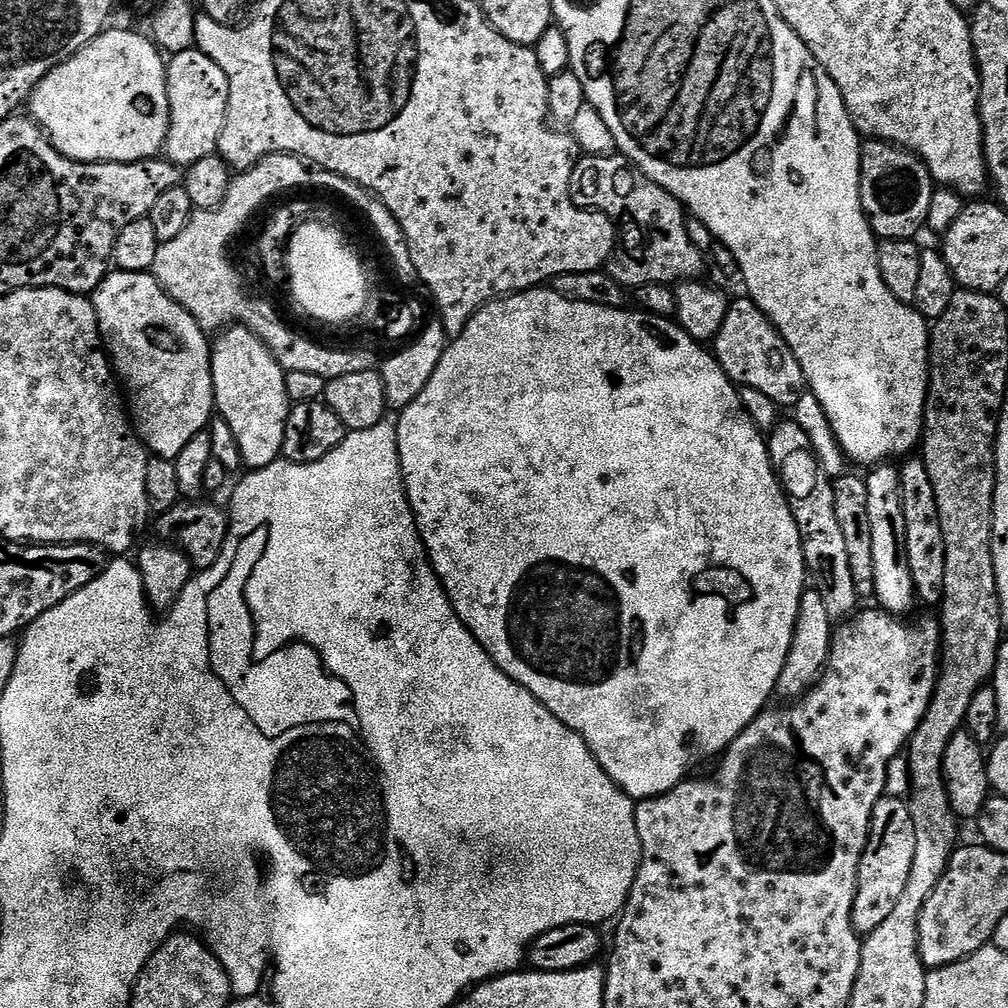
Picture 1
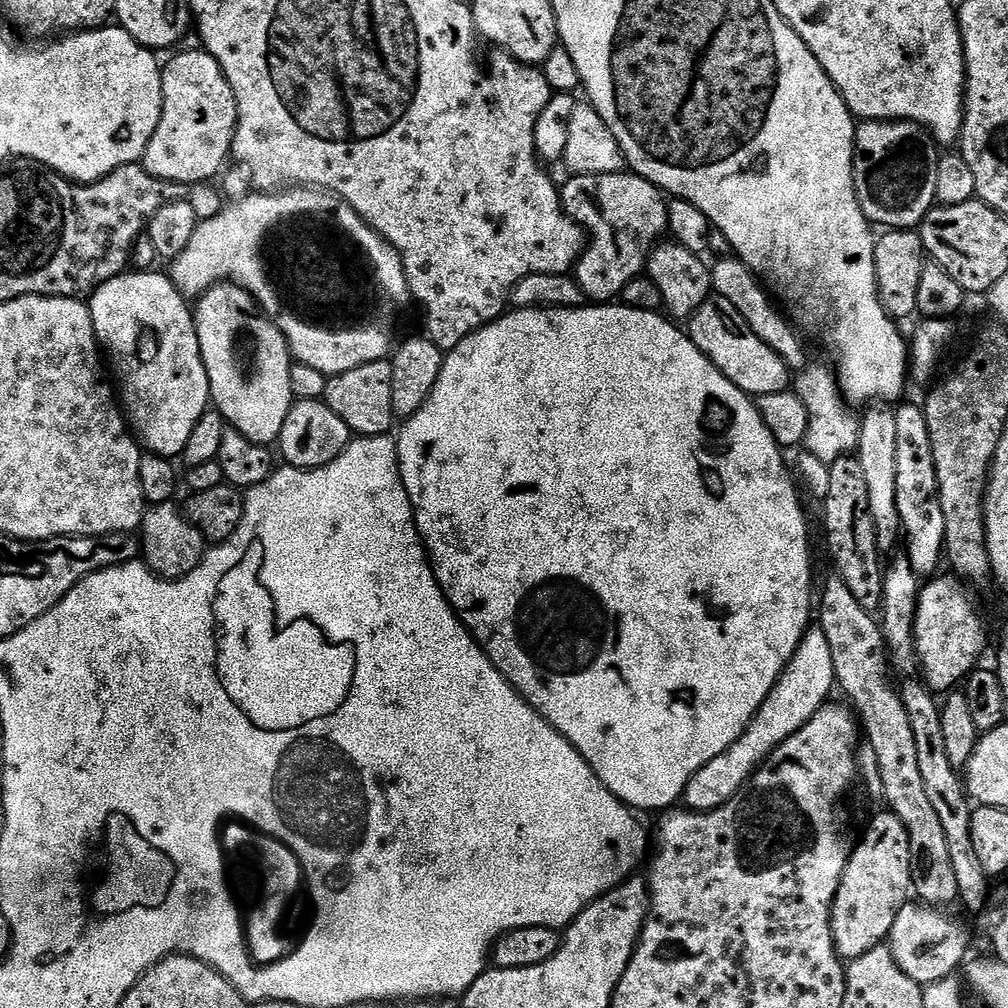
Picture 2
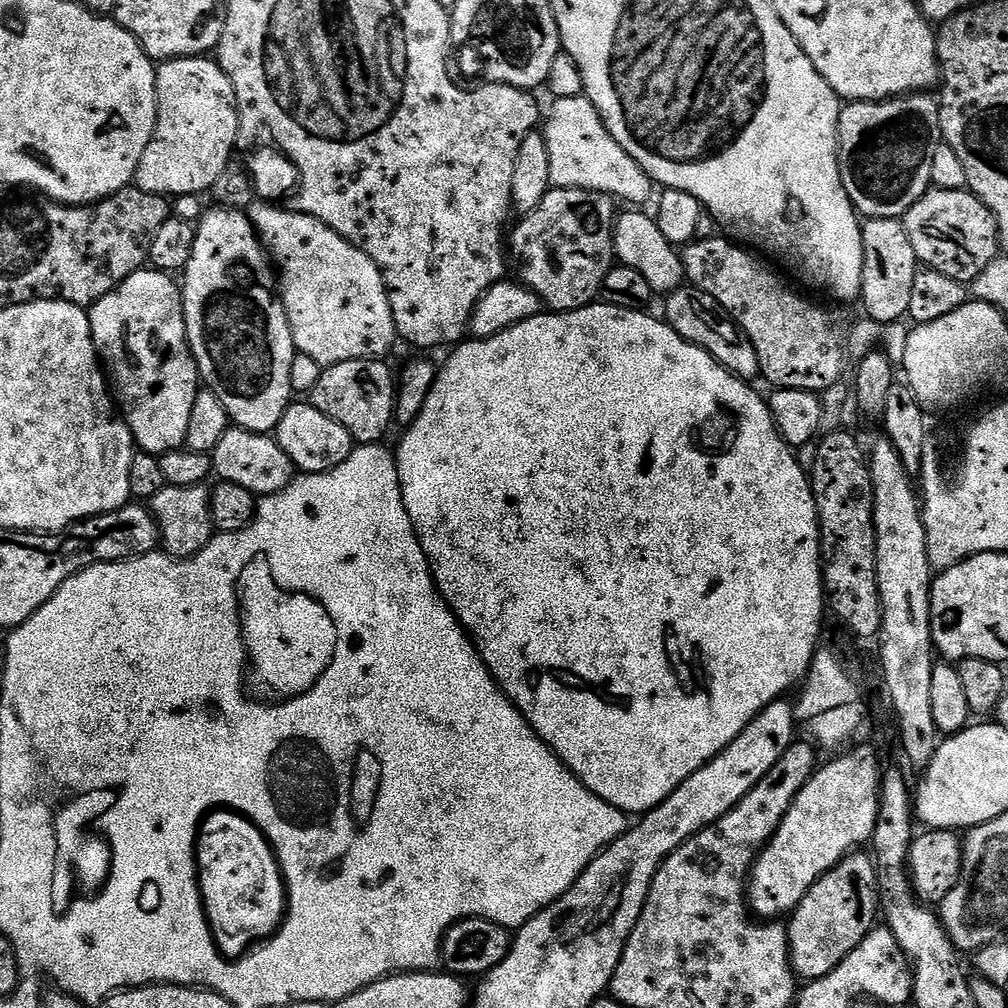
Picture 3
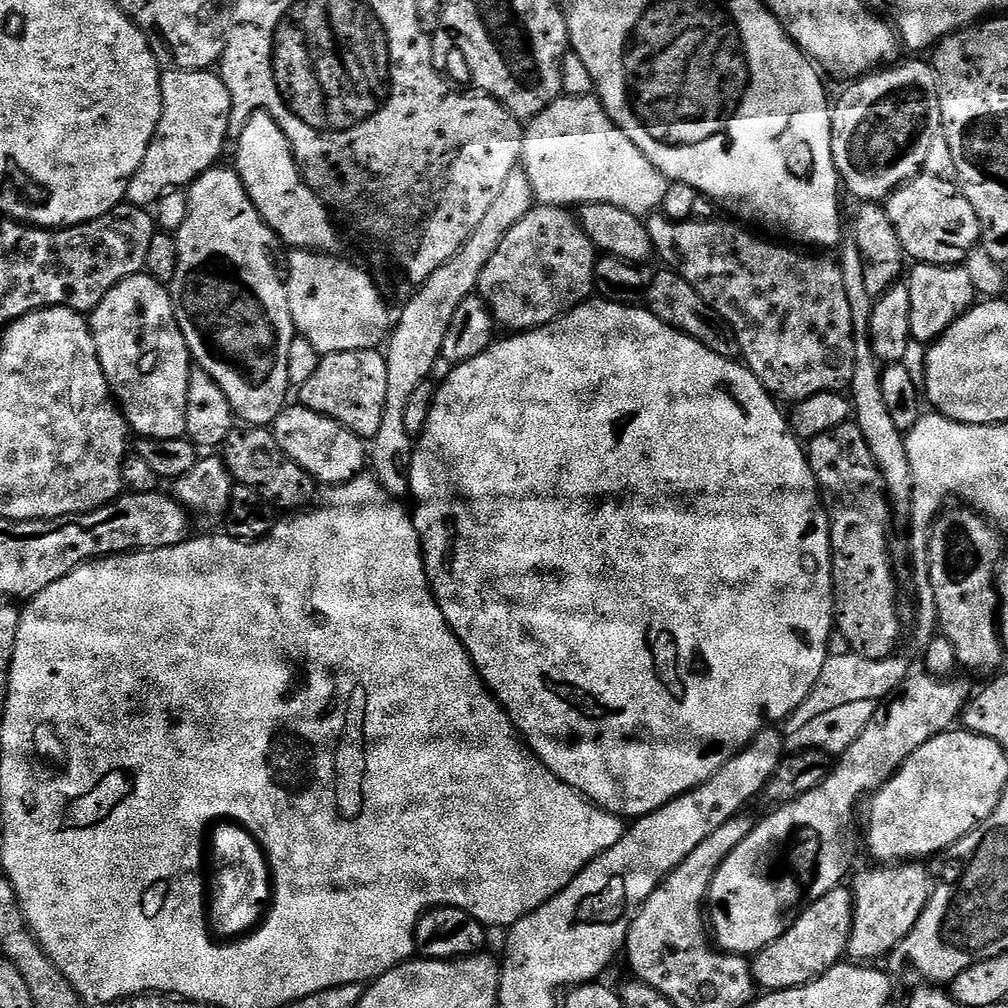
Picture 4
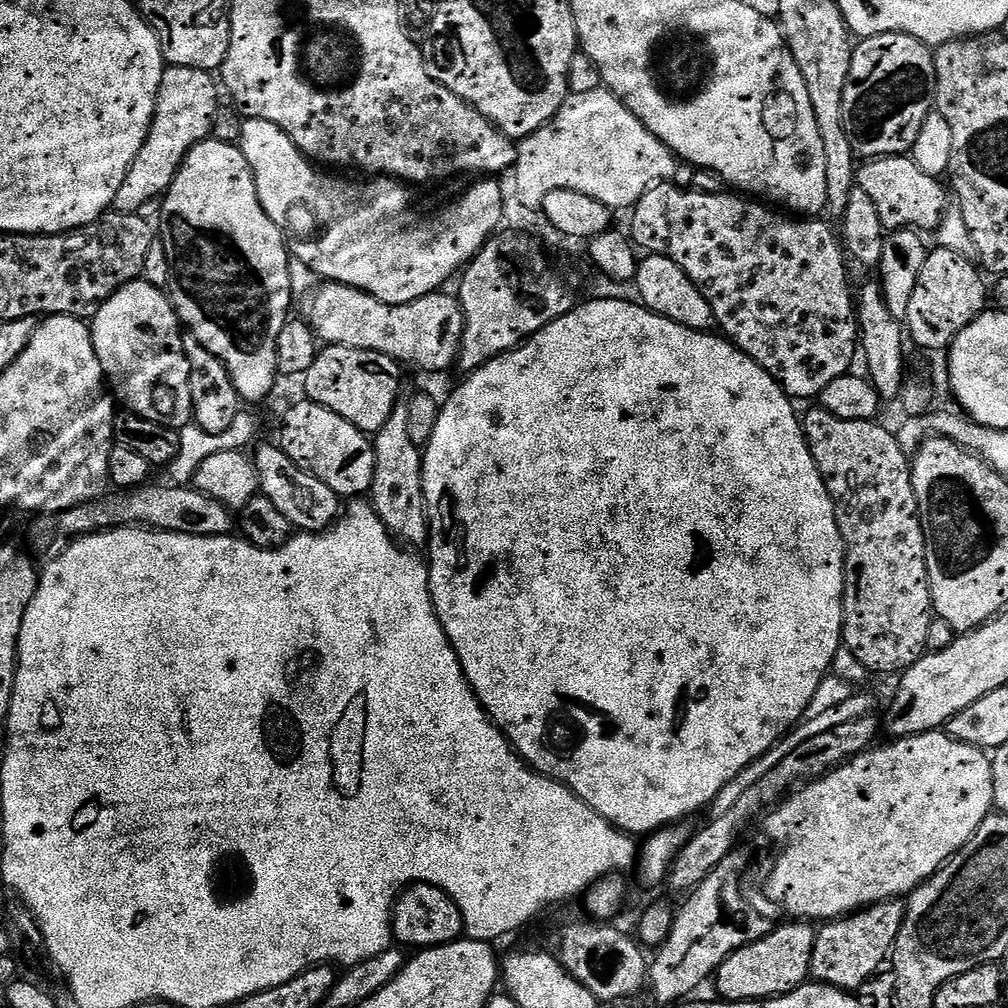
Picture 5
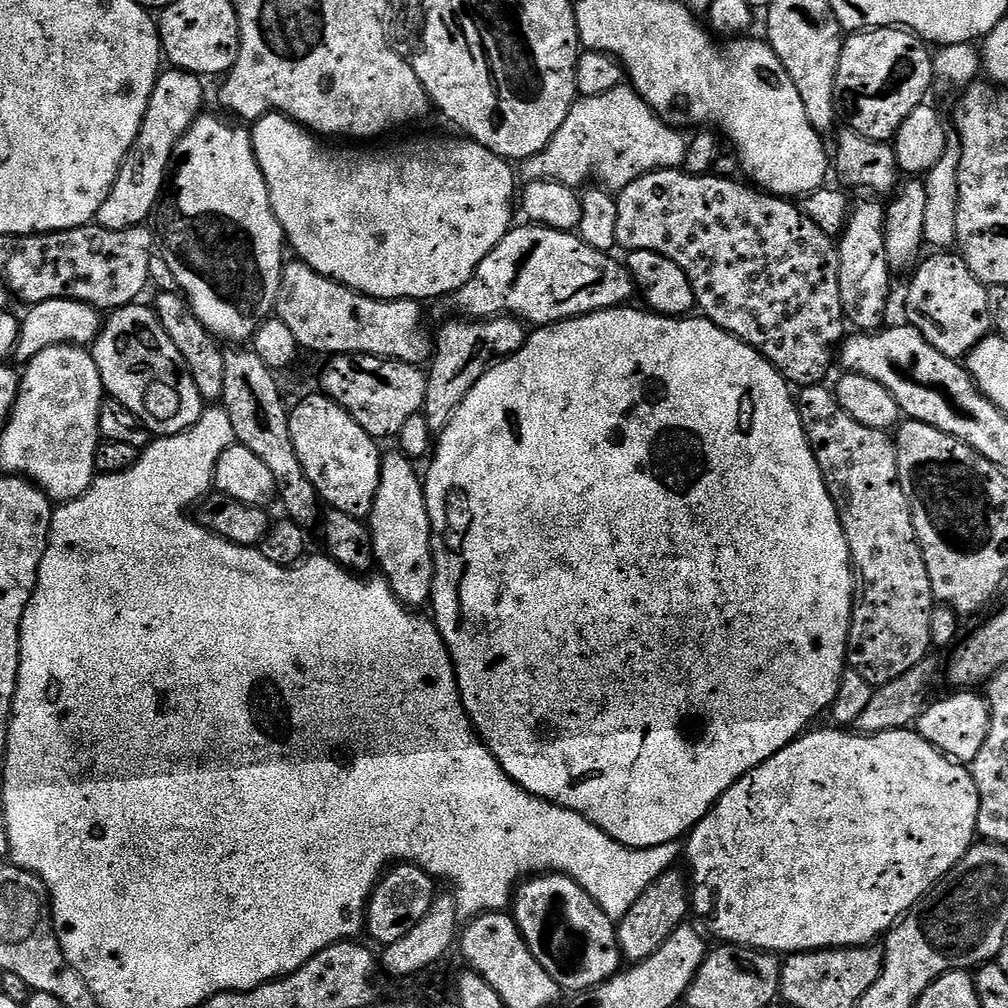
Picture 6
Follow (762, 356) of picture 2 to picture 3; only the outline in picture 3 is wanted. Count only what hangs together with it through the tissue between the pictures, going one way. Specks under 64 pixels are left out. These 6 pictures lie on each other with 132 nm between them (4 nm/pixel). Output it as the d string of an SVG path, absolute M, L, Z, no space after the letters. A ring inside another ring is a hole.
M681 286L674 292L667 293L664 304L663 319L683 340L689 340L691 344L697 344L704 348L710 355L721 364L728 372L742 381L755 381L755 376L761 375L758 354L745 334L733 320L730 319L726 309L710 294L691 286Z

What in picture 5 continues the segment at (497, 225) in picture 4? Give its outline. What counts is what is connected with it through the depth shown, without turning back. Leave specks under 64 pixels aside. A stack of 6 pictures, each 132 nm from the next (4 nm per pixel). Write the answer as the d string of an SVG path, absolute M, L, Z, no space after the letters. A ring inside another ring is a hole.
M397 402L386 426L374 434L374 478L370 489L370 503L376 509L378 518L386 526L389 536L401 545L427 545L430 540L430 525L424 502L424 462L422 449L410 442L406 410L407 403Z

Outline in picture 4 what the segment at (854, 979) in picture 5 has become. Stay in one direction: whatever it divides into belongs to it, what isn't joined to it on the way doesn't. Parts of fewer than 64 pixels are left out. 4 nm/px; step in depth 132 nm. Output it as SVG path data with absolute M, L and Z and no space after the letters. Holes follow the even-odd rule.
M904 862L899 865L900 884L888 884L887 867L872 866L869 872L857 871L850 880L852 894L852 929L848 938L846 956L852 962L880 962L887 952L903 945L914 930L914 922L922 914L929 897L932 896L934 879L920 862Z

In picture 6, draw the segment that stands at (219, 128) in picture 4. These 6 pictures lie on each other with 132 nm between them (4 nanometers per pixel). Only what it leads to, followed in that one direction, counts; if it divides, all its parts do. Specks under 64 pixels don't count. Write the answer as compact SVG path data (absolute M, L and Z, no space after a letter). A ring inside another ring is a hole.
M164 70L156 77L156 85L146 106L146 118L140 127L134 146L122 162L118 178L102 206L95 223L106 230L130 230L149 223L148 215L157 211L166 191L170 165L178 142L201 116L205 81L192 72Z

